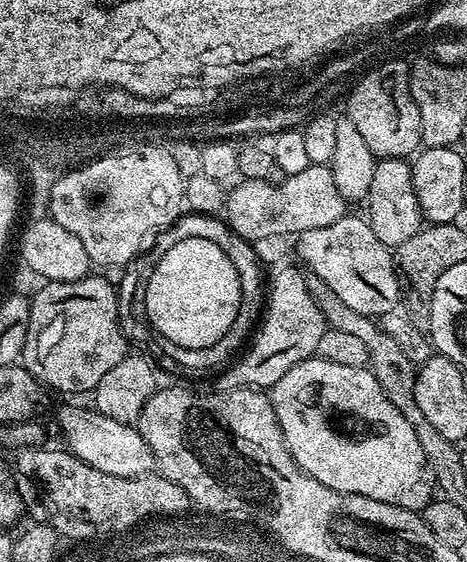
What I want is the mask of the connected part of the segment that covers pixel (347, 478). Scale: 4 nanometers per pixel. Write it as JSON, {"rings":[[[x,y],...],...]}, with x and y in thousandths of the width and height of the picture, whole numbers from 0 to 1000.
{"rings":[[[668,635],[627,649],[627,657],[619,657],[619,664],[578,690],[576,701],[610,792],[627,820],[636,820],[640,833],[662,849],[730,877],[799,884],[799,891],[824,891],[878,909],[904,911],[923,893],[927,859],[893,770],[884,770],[884,756],[850,735],[850,721],[824,706],[816,685],[807,685],[786,653],[713,649],[713,642],[702,639]]]}

